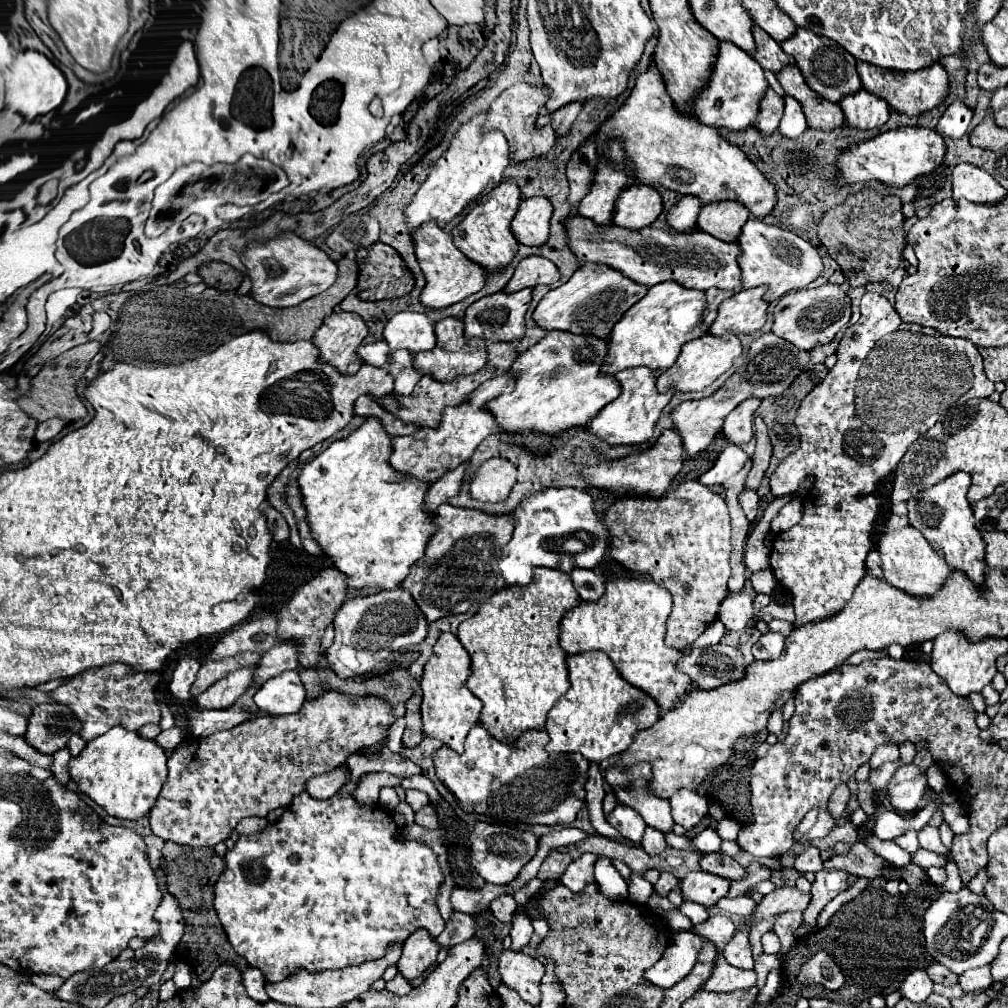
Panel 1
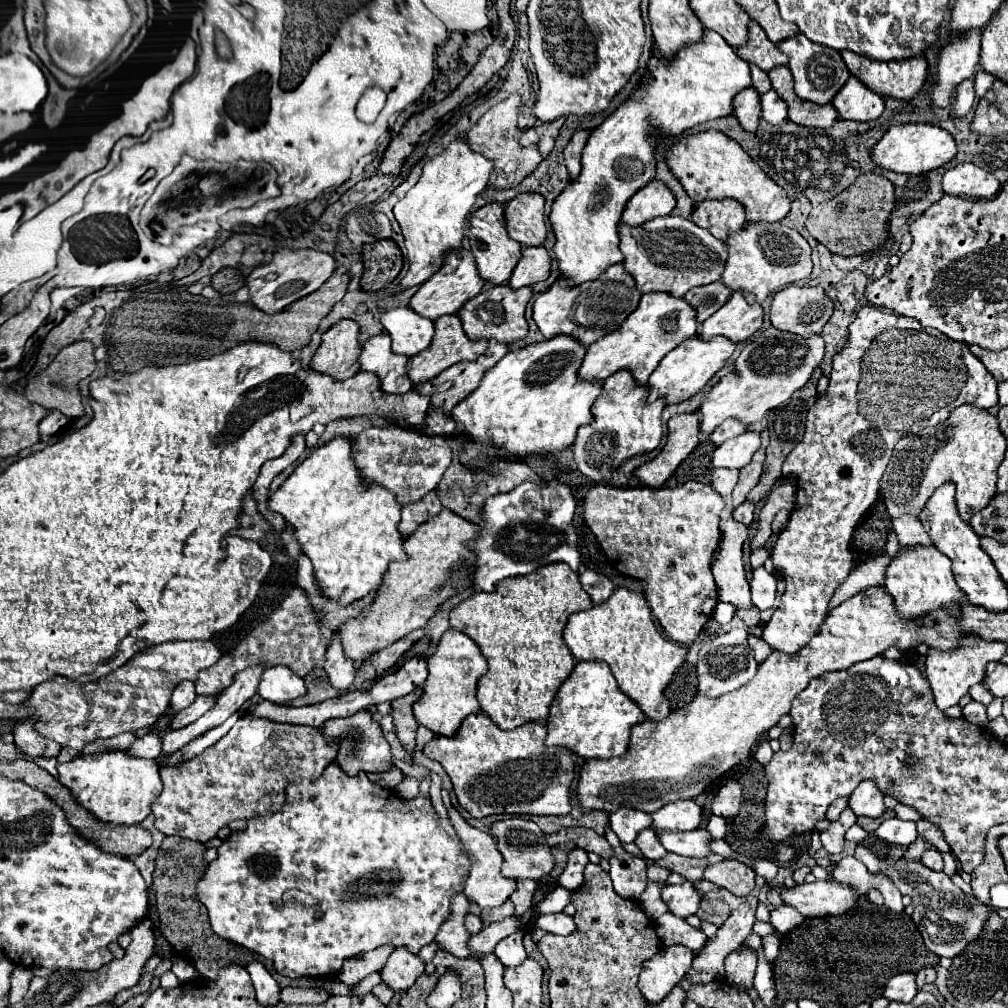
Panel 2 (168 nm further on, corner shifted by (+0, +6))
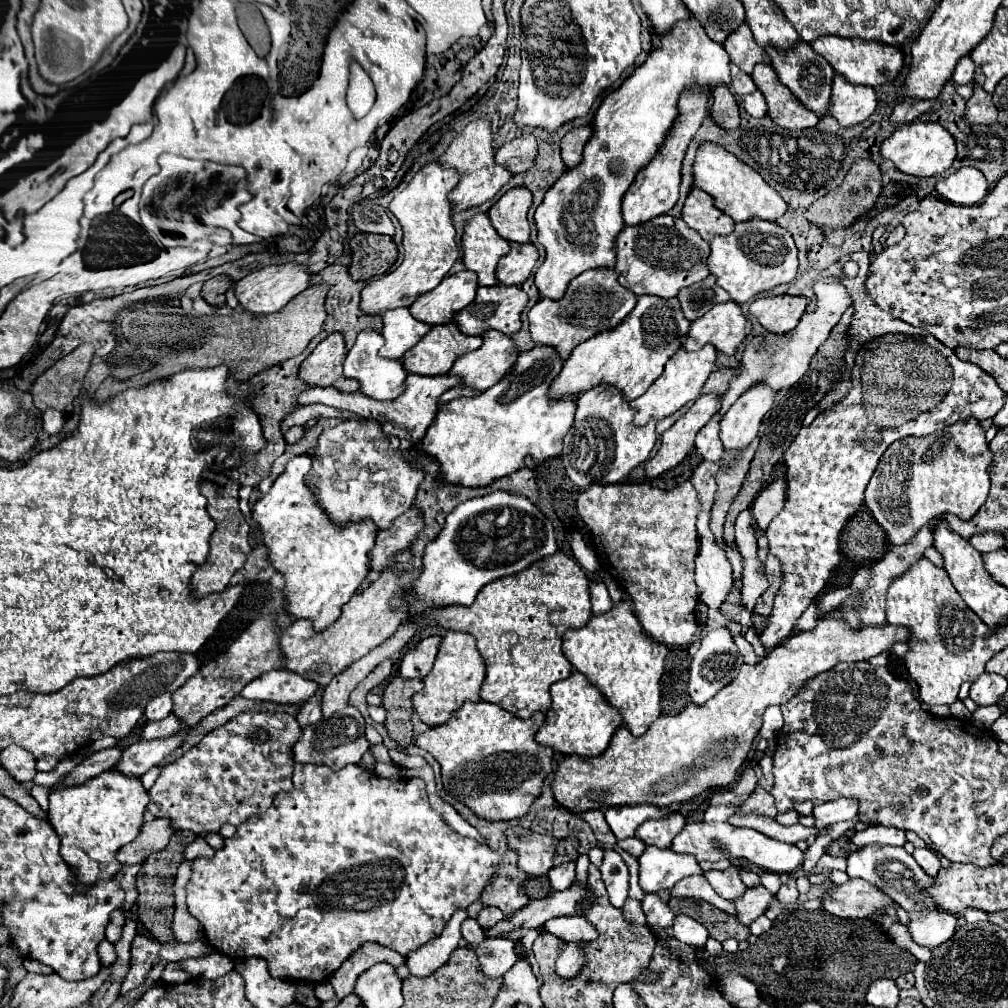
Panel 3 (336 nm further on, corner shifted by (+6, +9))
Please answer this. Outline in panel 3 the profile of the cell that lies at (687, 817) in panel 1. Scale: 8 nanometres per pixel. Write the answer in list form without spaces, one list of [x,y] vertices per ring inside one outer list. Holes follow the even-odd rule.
[[[669,810],[665,816],[657,820],[647,820],[645,824],[641,824],[635,836],[657,848],[669,848],[671,840],[683,830],[685,822],[687,820],[679,810]]]

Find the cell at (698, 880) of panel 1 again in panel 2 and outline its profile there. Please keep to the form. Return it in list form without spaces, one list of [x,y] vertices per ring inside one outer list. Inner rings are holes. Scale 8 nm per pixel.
[[[685,881],[683,885],[665,885],[663,893],[661,893],[661,899],[667,905],[669,913],[673,913],[681,919],[687,919],[689,915],[697,913],[701,893],[695,891],[691,881]]]

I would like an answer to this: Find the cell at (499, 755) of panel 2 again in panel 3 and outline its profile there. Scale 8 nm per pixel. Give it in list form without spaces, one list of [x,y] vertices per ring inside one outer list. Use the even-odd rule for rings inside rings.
[[[467,702],[459,710],[455,710],[449,720],[441,726],[433,726],[423,732],[415,744],[427,750],[439,764],[443,772],[443,788],[457,798],[461,804],[471,808],[481,820],[513,820],[525,816],[533,802],[541,796],[543,782],[547,774],[553,772],[553,750],[541,746],[533,740],[535,732],[541,728],[545,720],[543,712],[533,714],[527,720],[517,720],[513,714],[501,710],[497,704],[489,702]]]

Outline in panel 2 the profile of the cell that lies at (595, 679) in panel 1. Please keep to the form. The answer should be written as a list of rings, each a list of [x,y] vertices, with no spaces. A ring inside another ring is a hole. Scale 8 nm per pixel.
[[[581,661],[559,687],[547,717],[547,745],[559,745],[583,759],[611,759],[623,755],[633,725],[645,721],[643,711],[617,687],[611,669],[599,661]]]

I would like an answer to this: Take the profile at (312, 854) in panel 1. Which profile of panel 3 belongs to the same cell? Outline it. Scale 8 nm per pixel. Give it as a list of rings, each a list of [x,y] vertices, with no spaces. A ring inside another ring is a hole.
[[[295,763],[293,784],[291,792],[279,792],[275,796],[273,804],[263,816],[253,816],[249,818],[249,822],[237,826],[237,834],[233,838],[227,838],[225,846],[215,850],[215,856],[197,858],[193,862],[193,874],[187,884],[187,910],[203,924],[209,944],[215,950],[231,956],[233,960],[249,956],[265,958],[269,962],[269,974],[273,978],[307,980],[307,982],[327,980],[365,942],[377,942],[407,956],[409,952],[421,948],[431,938],[439,936],[449,918],[453,916],[453,912],[457,908],[467,908],[469,904],[473,904],[481,896],[483,888],[499,874],[501,856],[487,844],[479,844],[477,840],[463,838],[457,832],[453,832],[445,824],[445,820],[431,808],[425,782],[419,778],[415,780],[403,778],[399,782],[391,782],[387,778],[379,778],[373,772],[363,770],[357,764],[349,764],[339,772],[333,772],[317,764]]]

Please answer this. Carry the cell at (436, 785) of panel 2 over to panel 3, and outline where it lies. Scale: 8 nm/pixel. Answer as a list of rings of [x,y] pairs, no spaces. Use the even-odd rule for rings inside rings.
[[[393,748],[393,750],[389,750],[391,754],[395,752],[395,762],[399,764],[399,766],[427,766],[427,760],[425,758],[421,758],[421,756],[409,756],[405,750],[397,750],[397,748]]]

